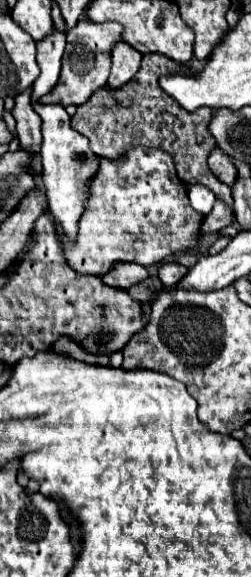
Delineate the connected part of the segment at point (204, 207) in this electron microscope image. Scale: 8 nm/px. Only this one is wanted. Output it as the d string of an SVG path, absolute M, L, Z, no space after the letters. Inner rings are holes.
M192 184L188 190L188 196L190 196L192 208L200 214L208 214L216 202L216 196L212 194L212 190L206 186L200 186L200 184Z

